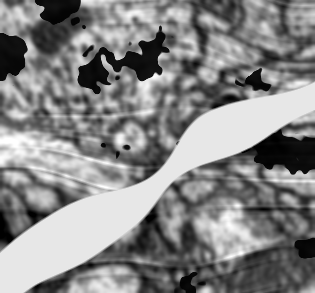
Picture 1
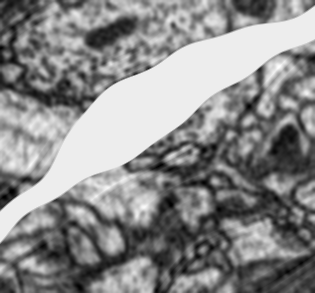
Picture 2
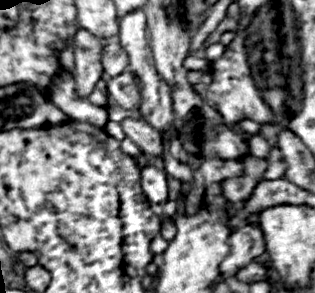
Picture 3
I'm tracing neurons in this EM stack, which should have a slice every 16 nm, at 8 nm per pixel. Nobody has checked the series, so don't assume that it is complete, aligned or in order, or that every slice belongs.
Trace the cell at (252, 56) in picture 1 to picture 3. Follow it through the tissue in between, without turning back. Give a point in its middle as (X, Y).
(64, 92)

